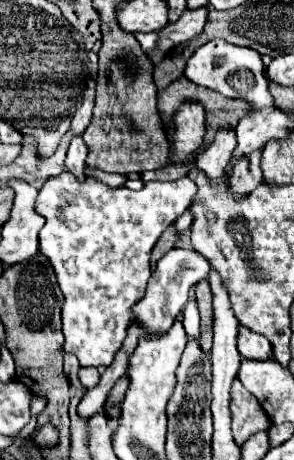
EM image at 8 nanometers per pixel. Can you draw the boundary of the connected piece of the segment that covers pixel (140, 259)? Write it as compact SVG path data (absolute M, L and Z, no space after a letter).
M62 172L44 182L36 198L36 212L46 218L40 230L40 252L52 262L58 284L64 292L62 332L64 352L74 354L82 367L110 366L114 354L122 346L126 328L132 320L132 304L142 298L150 278L150 250L156 240L184 210L190 208L198 188L188 176L176 182L146 182L140 192L128 188L108 188L94 178L80 184L70 172Z

